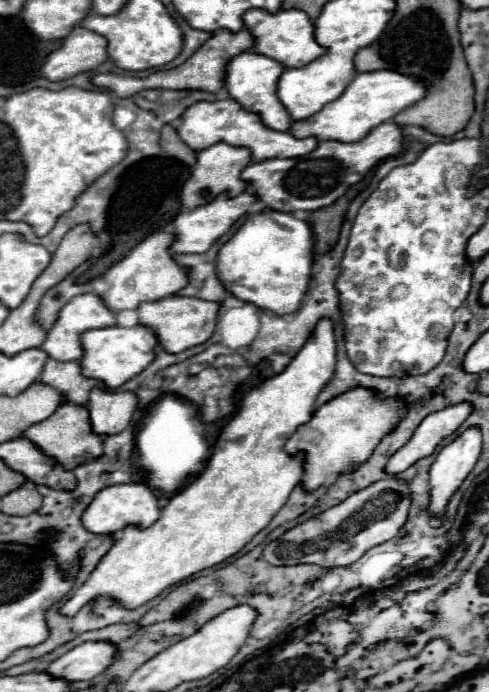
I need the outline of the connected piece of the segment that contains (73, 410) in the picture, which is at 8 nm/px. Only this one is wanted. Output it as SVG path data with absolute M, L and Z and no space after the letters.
M62 403L48 419L44 419L42 423L36 423L30 429L26 429L22 433L22 437L32 441L44 455L56 459L66 469L76 469L78 465L82 465L82 461L98 459L104 453L102 439L90 431L86 407L74 405L74 403Z

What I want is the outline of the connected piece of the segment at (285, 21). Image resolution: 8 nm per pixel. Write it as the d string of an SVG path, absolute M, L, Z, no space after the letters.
M250 9L244 13L244 29L254 35L254 53L266 55L278 61L284 67L302 67L302 63L310 63L310 59L318 59L318 55L326 53L314 39L314 25L304 11L288 9L278 13L268 13L262 9Z

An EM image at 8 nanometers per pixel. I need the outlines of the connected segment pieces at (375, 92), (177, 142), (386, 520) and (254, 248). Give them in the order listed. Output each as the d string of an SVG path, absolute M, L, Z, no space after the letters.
M390 69L374 71L374 73L358 73L356 79L344 89L344 93L326 103L316 115L302 119L302 121L292 121L288 133L304 139L304 137L316 137L318 141L340 141L340 143L350 143L350 141L360 141L366 137L374 127L380 123L386 123L394 115L398 115L402 109L414 105L426 95L426 87L422 81L400 75Z
M172 125L162 127L160 147L168 157L174 157L174 159L182 161L188 167L196 163L196 153L190 151L190 147L186 147L186 143L182 143L182 139L178 139L178 133L176 133L176 129Z
M384 477L370 487L356 491L346 501L322 511L320 515L292 527L282 537L264 547L264 559L270 565L302 565L312 563L320 567L344 567L358 561L368 549L398 535L410 511L410 487L396 477Z
M264 209L260 213L248 215L246 221L242 223L242 227L232 235L232 239L228 239L220 247L218 257L216 257L216 275L218 275L220 283L224 285L224 289L240 301L254 303L262 311L270 311L274 315L296 313L302 305L302 299L308 291L308 283L312 277L312 257L314 257L312 243L314 243L314 239L312 239L308 221L296 219L290 213Z

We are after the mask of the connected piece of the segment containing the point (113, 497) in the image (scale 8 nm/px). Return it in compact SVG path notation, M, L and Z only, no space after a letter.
M128 483L128 485L110 485L102 489L90 503L90 507L82 515L82 523L90 533L96 535L112 535L128 525L150 527L160 517L158 497L146 483Z

